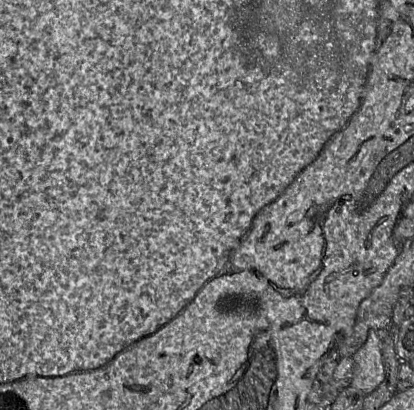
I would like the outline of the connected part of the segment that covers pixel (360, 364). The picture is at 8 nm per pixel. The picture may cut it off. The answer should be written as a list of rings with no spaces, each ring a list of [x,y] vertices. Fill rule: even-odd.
[[[370,330],[366,342],[352,358],[353,379],[349,387],[370,394],[385,379],[381,331]]]

